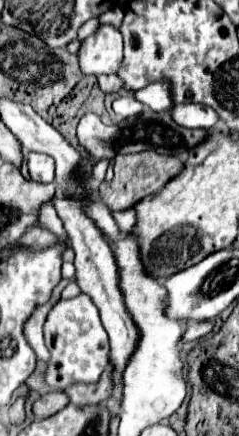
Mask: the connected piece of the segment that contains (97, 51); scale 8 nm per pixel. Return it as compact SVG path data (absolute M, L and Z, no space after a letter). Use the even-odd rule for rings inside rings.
M102 25L100 31L80 47L80 69L86 75L112 75L122 65L122 35L110 25Z

